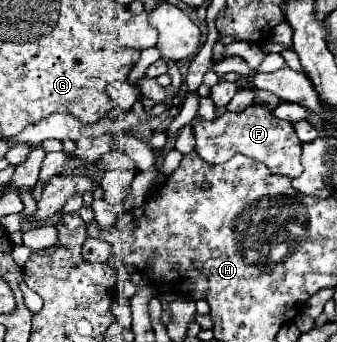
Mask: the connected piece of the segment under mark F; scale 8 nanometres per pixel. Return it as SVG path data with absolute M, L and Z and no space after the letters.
M252 105L240 113L224 113L222 117L212 119L212 121L194 117L192 129L194 129L194 139L196 139L194 151L206 163L224 163L232 155L242 153L246 157L262 161L270 169L270 173L286 175L290 179L294 179L302 173L302 165L300 165L302 141L298 141L292 123L266 113L262 107Z

